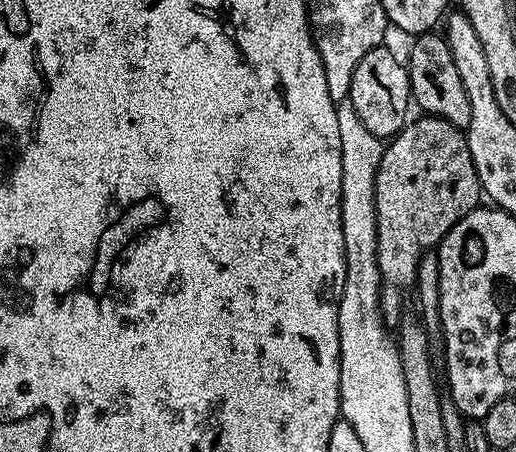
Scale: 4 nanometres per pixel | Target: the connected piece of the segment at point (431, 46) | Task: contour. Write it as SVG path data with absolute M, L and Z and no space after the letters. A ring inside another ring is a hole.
M429 31L419 34L412 45L412 54L406 57L408 84L412 87L411 100L421 105L425 114L442 117L461 127L470 123L470 99L466 99L466 87L462 87L462 78L458 67L454 65L454 55L439 32Z

